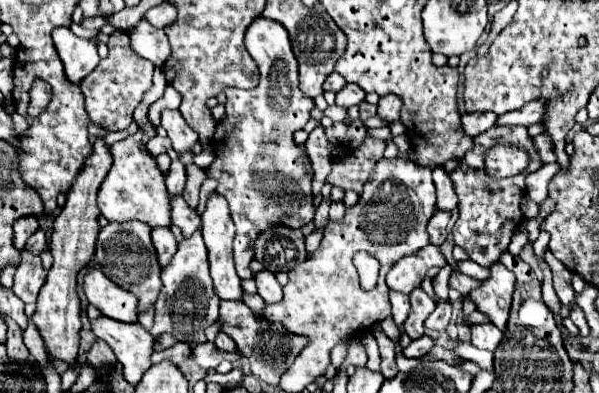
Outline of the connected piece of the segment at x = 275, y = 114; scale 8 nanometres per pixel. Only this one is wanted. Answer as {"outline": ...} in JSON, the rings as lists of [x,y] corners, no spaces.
{"outline":[[[263,17],[255,19],[255,23],[253,23],[253,25],[247,29],[247,33],[245,33],[245,47],[247,47],[249,55],[253,57],[253,61],[259,63],[259,85],[257,85],[255,89],[227,89],[227,91],[225,91],[225,95],[227,95],[227,103],[225,103],[225,119],[217,123],[217,129],[215,129],[215,135],[213,135],[213,143],[211,143],[213,153],[215,153],[215,161],[205,169],[205,173],[207,173],[207,177],[211,177],[211,179],[217,181],[215,193],[219,193],[219,195],[223,195],[223,197],[227,199],[229,209],[231,209],[231,219],[233,219],[233,223],[235,223],[235,227],[237,227],[237,233],[235,233],[235,247],[233,247],[233,259],[235,259],[237,275],[239,275],[241,279],[251,279],[253,275],[251,275],[249,263],[253,261],[253,255],[255,255],[253,243],[257,241],[257,237],[259,237],[261,233],[265,233],[271,225],[285,225],[285,227],[291,227],[291,229],[301,229],[301,227],[305,227],[307,223],[311,223],[313,217],[315,217],[313,193],[311,193],[311,179],[313,179],[311,161],[307,161],[307,153],[301,153],[301,149],[299,149],[297,143],[293,141],[293,133],[299,131],[299,129],[303,129],[305,123],[311,119],[311,109],[315,107],[315,103],[313,103],[311,97],[307,97],[307,95],[299,89],[299,79],[297,79],[297,59],[295,59],[295,55],[293,55],[293,51],[291,51],[289,35],[287,35],[287,31],[283,31],[283,27],[279,27],[279,23],[269,21],[269,19],[263,19]]]}

